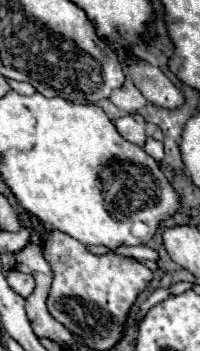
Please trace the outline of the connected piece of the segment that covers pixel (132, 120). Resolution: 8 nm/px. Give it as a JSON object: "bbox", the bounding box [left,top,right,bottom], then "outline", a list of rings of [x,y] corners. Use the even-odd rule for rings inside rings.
{"bbox":[114,114,146,146],"outline":[[[140,114],[118,118],[114,124],[116,124],[116,128],[118,128],[122,138],[126,138],[132,144],[144,146],[144,142],[146,142],[146,132],[144,132],[146,122],[144,122],[144,118]]]}

